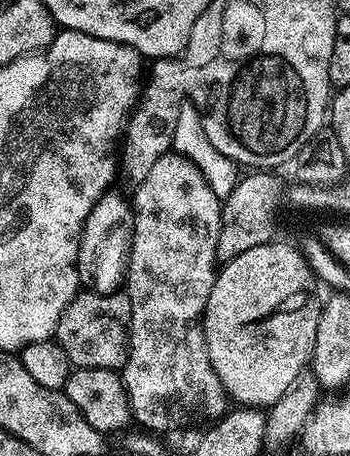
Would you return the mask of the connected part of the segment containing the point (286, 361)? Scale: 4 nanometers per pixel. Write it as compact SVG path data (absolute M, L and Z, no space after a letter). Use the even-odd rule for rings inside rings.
M278 243L252 246L252 250L244 250L244 254L225 261L217 269L206 314L202 317L208 354L226 387L226 395L235 405L247 408L269 409L285 394L288 386L295 381L296 374L314 359L316 326L320 322L323 305L320 296L318 300L320 284L306 257L294 244Z

